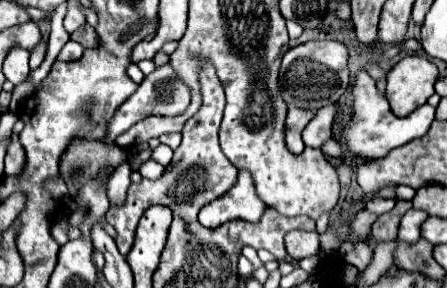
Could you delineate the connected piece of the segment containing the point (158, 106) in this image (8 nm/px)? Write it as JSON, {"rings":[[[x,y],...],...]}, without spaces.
{"rings":[[[165,64],[165,66],[159,66],[155,68],[155,72],[151,72],[137,88],[137,92],[125,102],[119,106],[119,110],[115,112],[109,128],[107,128],[107,136],[103,138],[105,144],[111,144],[121,132],[125,132],[127,128],[131,128],[135,122],[147,118],[147,116],[179,116],[185,112],[187,104],[191,102],[191,92],[189,88],[175,76],[175,70]]]}

